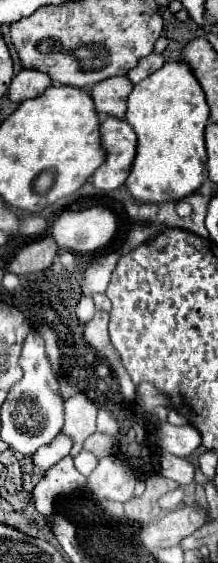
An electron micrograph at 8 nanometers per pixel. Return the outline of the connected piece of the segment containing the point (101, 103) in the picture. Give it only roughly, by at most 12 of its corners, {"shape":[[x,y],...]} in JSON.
{"shape":[[127,77],[93,85],[97,111],[123,119],[133,83]]}

